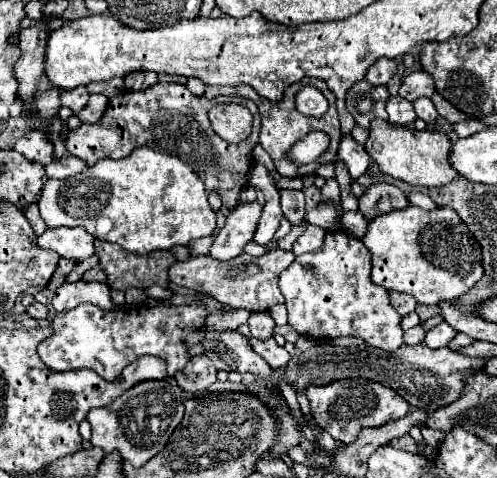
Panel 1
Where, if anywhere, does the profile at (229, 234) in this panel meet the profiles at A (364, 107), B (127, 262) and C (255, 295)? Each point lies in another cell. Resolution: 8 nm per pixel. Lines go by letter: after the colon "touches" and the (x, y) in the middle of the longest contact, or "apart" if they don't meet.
A: apart
B: apart
C: touches (224, 260)

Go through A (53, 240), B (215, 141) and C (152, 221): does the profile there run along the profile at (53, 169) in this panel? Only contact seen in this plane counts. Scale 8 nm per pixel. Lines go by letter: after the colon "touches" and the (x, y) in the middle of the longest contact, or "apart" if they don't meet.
A: apart
B: touches (79, 158)
C: touches (67, 177)

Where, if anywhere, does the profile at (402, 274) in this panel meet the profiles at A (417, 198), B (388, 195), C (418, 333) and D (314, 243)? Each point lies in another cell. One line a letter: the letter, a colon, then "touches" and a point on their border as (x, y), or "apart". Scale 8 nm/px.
A: touches (423, 207)
B: touches (389, 211)
C: apart
D: apart

